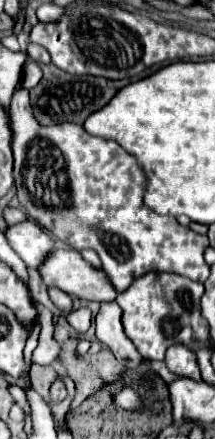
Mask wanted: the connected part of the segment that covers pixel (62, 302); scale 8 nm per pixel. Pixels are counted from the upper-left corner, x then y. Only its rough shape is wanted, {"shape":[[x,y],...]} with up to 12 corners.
{"shape":[[50,287],[54,305],[64,313],[72,307],[70,295]]}

